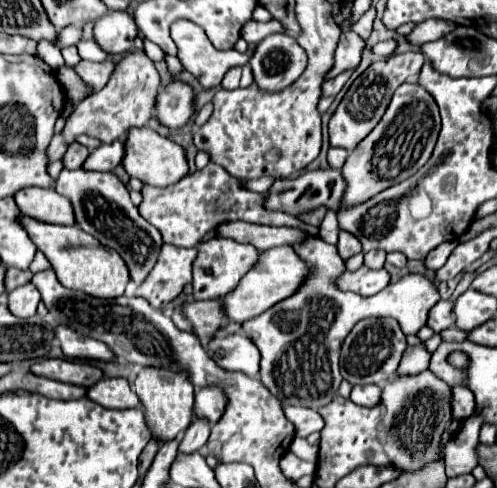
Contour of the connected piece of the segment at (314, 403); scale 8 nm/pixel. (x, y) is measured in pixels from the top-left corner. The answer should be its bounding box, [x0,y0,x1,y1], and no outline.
[242,236,440,410]

